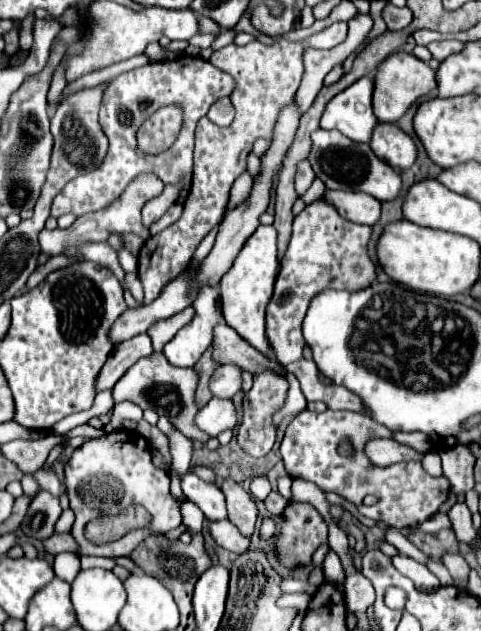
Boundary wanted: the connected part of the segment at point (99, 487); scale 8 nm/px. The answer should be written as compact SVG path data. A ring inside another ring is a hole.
M117 431L109 433L105 439L91 439L83 447L75 449L73 457L65 465L65 487L71 499L71 509L75 513L75 523L71 529L73 539L79 549L75 555L103 555L103 557L127 557L131 555L147 537L149 529L135 529L121 539L107 545L93 545L83 537L85 523L99 515L115 515L131 503L147 507L153 515L153 533L167 533L181 525L181 513L177 501L169 493L169 475L151 463L151 451L147 439L137 431Z

